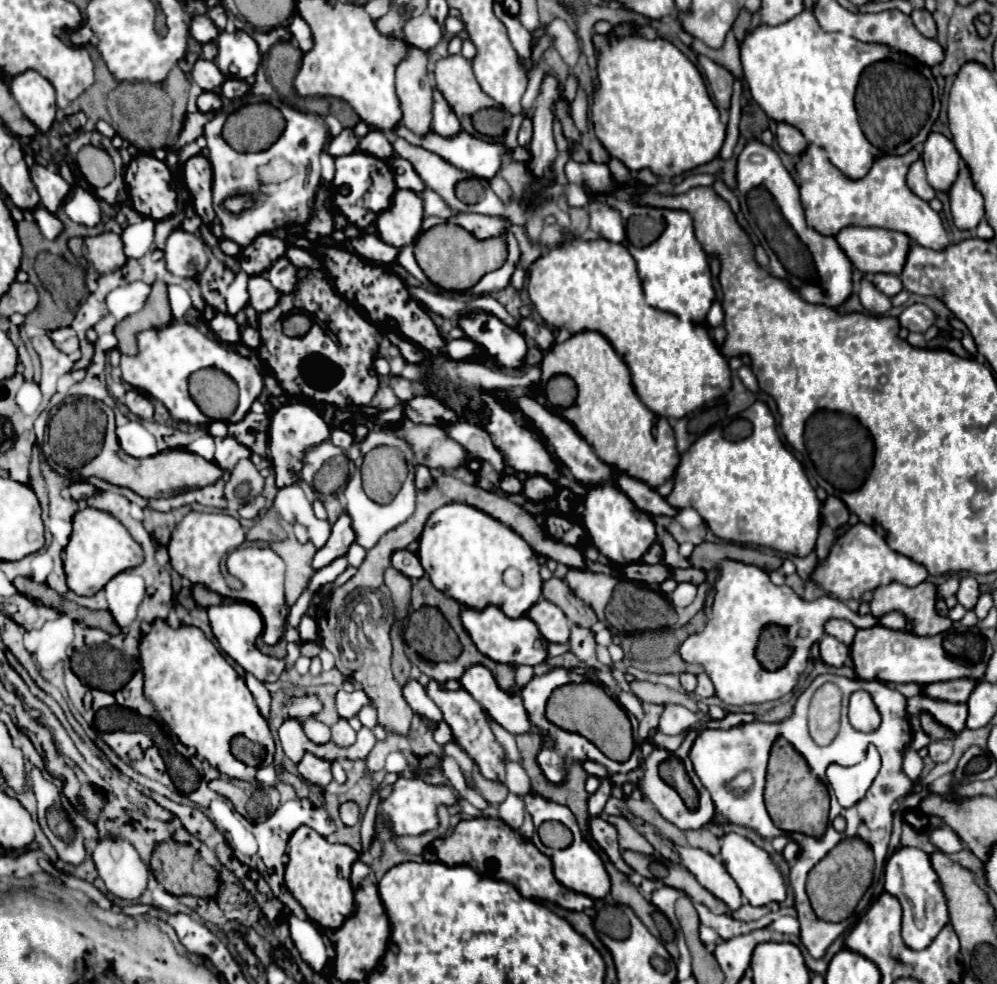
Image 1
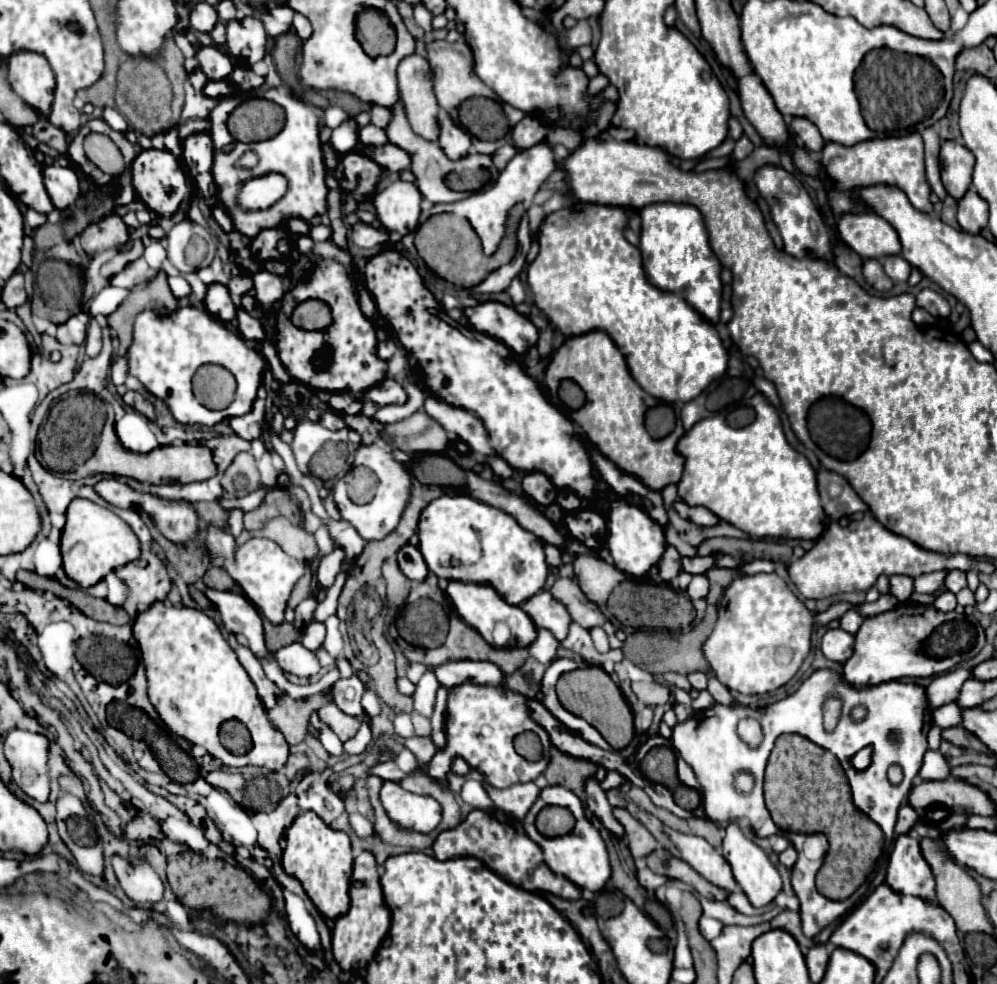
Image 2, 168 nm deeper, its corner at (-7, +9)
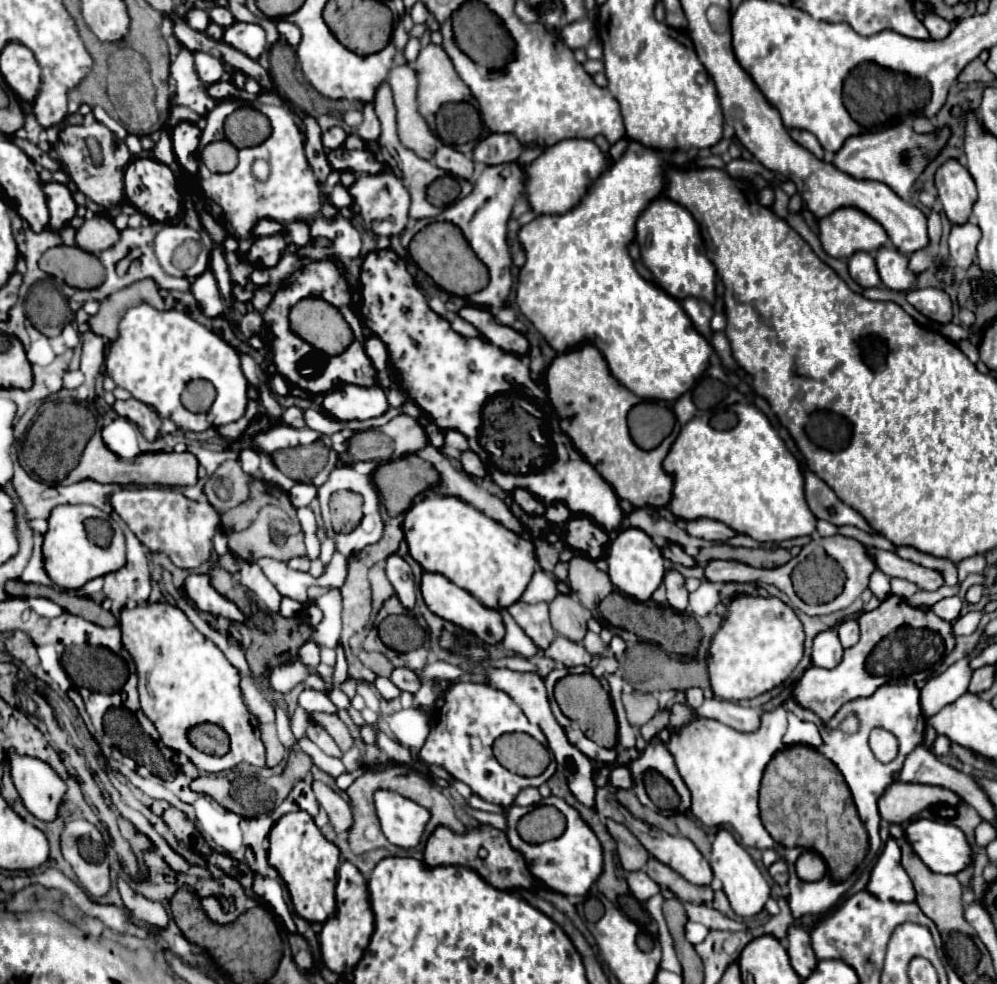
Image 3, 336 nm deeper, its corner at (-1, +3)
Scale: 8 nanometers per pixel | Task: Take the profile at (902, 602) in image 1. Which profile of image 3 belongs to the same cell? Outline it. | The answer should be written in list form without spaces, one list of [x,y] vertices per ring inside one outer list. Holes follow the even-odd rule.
[[[951,596],[951,598],[943,598],[939,600],[933,608],[931,608],[937,616],[941,616],[943,620],[947,622],[955,622],[961,614],[961,600],[957,596]]]

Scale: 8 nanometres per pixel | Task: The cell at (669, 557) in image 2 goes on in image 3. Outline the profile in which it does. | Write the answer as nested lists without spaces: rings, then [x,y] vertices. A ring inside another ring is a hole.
[[[667,570],[665,578],[663,578],[663,588],[665,588],[665,596],[671,608],[675,608],[677,612],[685,612],[687,608],[687,590],[685,590],[685,578],[675,570]]]

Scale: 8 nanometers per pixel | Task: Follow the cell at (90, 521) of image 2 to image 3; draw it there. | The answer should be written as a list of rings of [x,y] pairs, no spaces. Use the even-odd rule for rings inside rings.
[[[89,504],[57,506],[57,508],[53,508],[53,512],[49,516],[49,530],[47,530],[45,542],[43,542],[43,560],[45,560],[45,570],[47,570],[49,578],[59,588],[79,590],[89,580],[105,576],[105,574],[115,572],[117,568],[125,566],[125,536],[121,532],[121,528],[111,518],[107,518],[113,528],[113,538],[107,548],[101,548],[87,538],[87,530],[85,530],[87,518],[107,518],[107,516]]]

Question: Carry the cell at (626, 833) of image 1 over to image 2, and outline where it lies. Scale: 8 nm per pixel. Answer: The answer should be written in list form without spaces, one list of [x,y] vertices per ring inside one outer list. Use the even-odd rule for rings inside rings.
[[[613,808],[613,816],[621,822],[621,826],[625,830],[625,838],[629,842],[629,850],[635,860],[645,858],[647,854],[651,854],[657,848],[657,842],[651,836],[651,832],[639,820],[635,820],[625,808]]]

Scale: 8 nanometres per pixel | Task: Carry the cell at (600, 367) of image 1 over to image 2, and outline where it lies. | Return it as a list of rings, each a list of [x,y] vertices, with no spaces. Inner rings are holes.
[[[593,330],[565,340],[565,344],[551,358],[545,372],[545,384],[551,392],[559,388],[561,380],[573,380],[583,388],[587,402],[581,410],[571,414],[571,420],[607,460],[611,460],[625,474],[639,478],[639,482],[643,482],[649,490],[661,492],[667,484],[679,482],[685,460],[681,454],[677,454],[675,446],[685,430],[679,424],[667,438],[661,440],[653,440],[647,434],[643,414],[647,406],[655,406],[657,400],[631,378],[623,354],[605,332]]]

